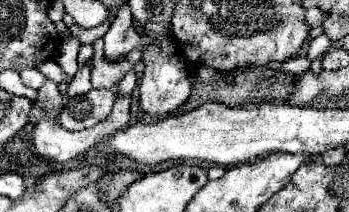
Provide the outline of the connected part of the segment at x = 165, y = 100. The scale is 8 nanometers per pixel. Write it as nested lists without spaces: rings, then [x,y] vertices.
[[[152,42],[150,46],[146,46],[144,52],[146,52],[144,56],[146,72],[140,82],[140,108],[150,116],[160,116],[160,114],[178,110],[184,102],[188,102],[190,86],[192,86],[188,74],[184,72],[182,62],[178,60],[176,54],[160,54],[158,42]]]

